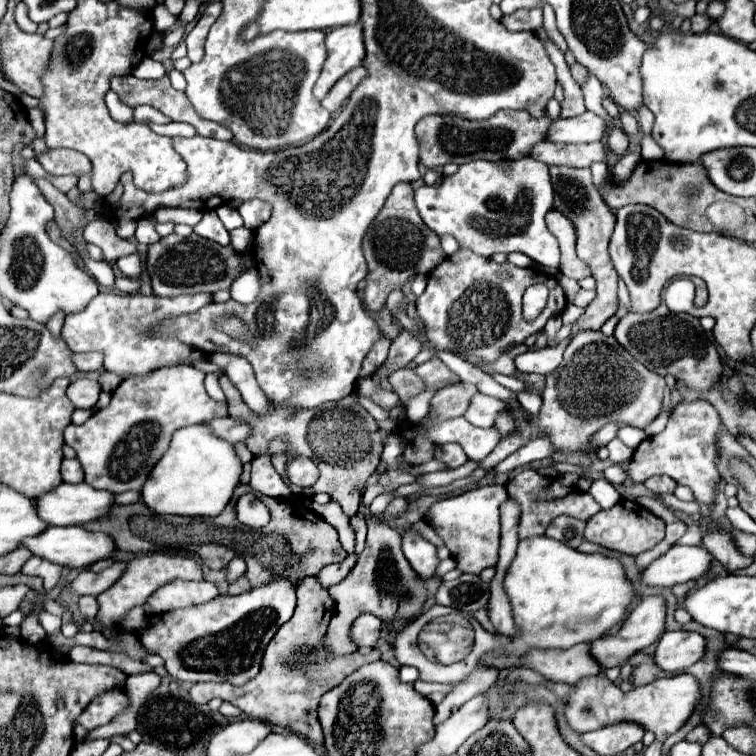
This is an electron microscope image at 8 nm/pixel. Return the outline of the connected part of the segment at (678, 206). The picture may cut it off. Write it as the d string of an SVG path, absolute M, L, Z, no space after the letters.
M640 160L636 170L632 172L632 176L622 186L616 186L614 182L610 182L604 188L602 198L610 208L622 208L626 204L654 206L670 222L674 222L682 228L688 228L688 230L696 230L696 232L714 232L714 226L706 218L706 208L712 202L736 200L734 196L728 196L722 190L718 190L708 180L708 174L700 162L696 162L696 164L670 164L670 162L660 162L660 160L654 160L654 162Z

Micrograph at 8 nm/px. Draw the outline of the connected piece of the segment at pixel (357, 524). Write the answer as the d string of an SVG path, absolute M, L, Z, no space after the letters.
M354 516L350 520L350 528L356 534L356 550L362 550L364 548L364 540L366 540L366 522L364 522L364 518Z

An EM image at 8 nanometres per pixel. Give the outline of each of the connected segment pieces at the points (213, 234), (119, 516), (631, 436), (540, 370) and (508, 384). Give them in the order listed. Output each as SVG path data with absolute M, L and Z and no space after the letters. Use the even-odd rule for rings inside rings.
M216 210L204 212L204 218L194 226L194 232L196 232L198 236L202 236L202 238L220 242L222 246L228 246L228 244L230 244L230 234L228 234L228 230L222 226L220 218L216 216Z
M244 484L238 486L232 502L222 510L216 518L190 518L190 516L160 516L154 510L150 510L144 502L128 504L128 506L114 506L112 514L102 518L100 522L92 522L84 528L88 530L100 530L116 538L116 544L120 550L126 552L168 552L168 554L194 554L200 556L200 560L212 568L212 570L224 570L226 564L240 556L246 560L248 570L246 578L252 588L264 586L274 580L292 580L292 586L296 588L302 578L316 576L324 566L342 562L348 552L340 546L338 532L334 526L330 526L324 518L314 514L308 506L294 500L294 524L290 530L292 520L292 502L285 502L280 498L259 496L263 501L270 501L272 522L284 522L286 520L286 503L288 504L288 524L280 524L272 528L270 532L266 528L252 530L238 522L236 518L236 500L244 494ZM288 528L288 532L284 532ZM278 530L278 532L274 532Z
M624 426L622 430L620 430L620 434L618 434L618 438L626 444L626 446L630 446L630 448L636 448L644 438L646 438L646 434L644 434L644 430L640 430L640 428L632 428L632 426Z
M568 340L560 342L555 348L546 348L546 350L528 351L524 354L518 354L514 358L514 364L520 372L536 372L536 374L548 374L562 362L564 350Z
M490 374L498 384L502 384L504 388L508 388L508 390L512 390L512 392L520 392L520 390L524 390L524 384L520 382L520 380L516 380L516 378L512 378L512 376L502 376L502 374Z

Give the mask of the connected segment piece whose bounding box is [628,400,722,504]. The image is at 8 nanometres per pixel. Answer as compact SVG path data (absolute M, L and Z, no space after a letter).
M706 400L696 402L680 402L670 414L666 428L646 438L636 450L630 460L628 474L634 482L644 482L650 476L666 474L682 486L688 486L694 492L694 498L700 504L712 504L716 498L716 486L720 482L720 474L716 470L716 434L722 428L720 416L712 404Z

